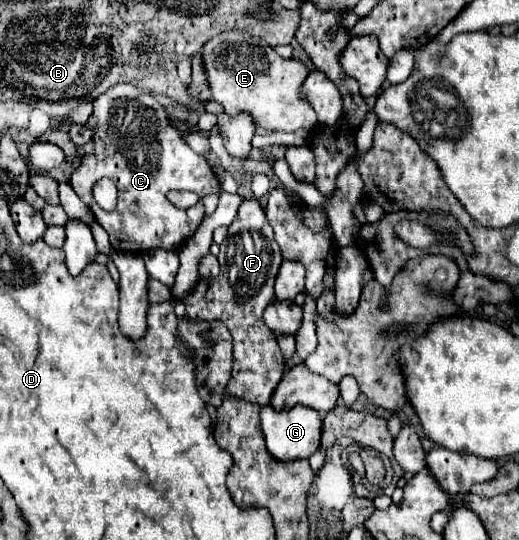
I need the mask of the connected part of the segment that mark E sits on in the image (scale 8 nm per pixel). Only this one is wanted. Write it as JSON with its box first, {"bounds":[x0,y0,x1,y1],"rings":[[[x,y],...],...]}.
{"bounds":[203,32,317,132],"rings":[[[221,32],[203,44],[203,68],[207,74],[211,96],[229,116],[249,114],[255,126],[273,132],[295,132],[299,128],[313,130],[317,118],[313,108],[301,100],[301,84],[307,76],[305,64],[281,58],[271,46],[261,46],[261,38],[243,32]]]}

